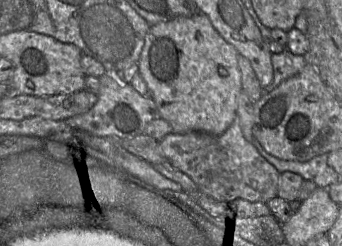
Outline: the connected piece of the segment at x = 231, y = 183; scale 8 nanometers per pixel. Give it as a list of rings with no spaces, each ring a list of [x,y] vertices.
[[[238,115],[231,126],[219,136],[203,132],[172,132],[160,140],[159,145],[167,161],[174,168],[188,175],[203,193],[217,201],[230,204],[236,199],[244,199],[250,202],[267,203],[278,197],[280,172],[245,138]]]

